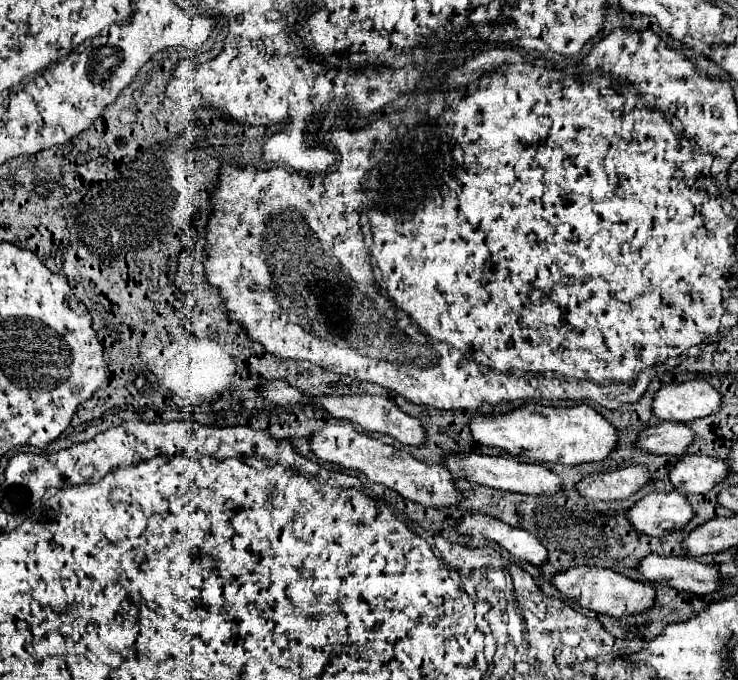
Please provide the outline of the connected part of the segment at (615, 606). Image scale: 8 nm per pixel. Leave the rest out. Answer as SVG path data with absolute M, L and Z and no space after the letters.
M574 566L564 572L556 572L552 576L552 586L562 592L570 602L578 604L584 610L596 614L610 614L610 616L626 616L636 614L652 606L654 602L654 588L644 582L626 578L612 568L598 568L598 566Z

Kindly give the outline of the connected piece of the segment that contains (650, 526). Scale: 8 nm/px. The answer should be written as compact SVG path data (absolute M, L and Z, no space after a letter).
M650 492L628 508L626 518L630 526L646 536L662 536L670 530L680 530L694 516L684 494Z

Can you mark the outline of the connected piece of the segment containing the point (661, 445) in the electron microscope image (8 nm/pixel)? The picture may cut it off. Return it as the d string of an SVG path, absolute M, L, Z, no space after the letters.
M662 422L656 426L646 428L638 442L636 448L644 450L648 454L672 454L672 456L682 456L686 448L692 442L690 428L680 422Z

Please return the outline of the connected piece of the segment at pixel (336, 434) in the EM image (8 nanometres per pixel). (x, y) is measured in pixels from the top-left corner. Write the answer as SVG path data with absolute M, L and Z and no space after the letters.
M352 424L324 426L322 430L318 430L316 434L312 434L308 438L308 444L310 444L310 450L314 452L314 456L320 458L322 462L358 470L358 472L366 474L372 482L384 484L412 502L420 502L424 506L434 506L434 508L446 508L446 506L456 506L456 502L460 498L460 490L454 486L454 478L442 464L428 466L428 464L412 458L404 450L396 450L390 444L384 444L376 438L370 438L368 434L358 432Z

